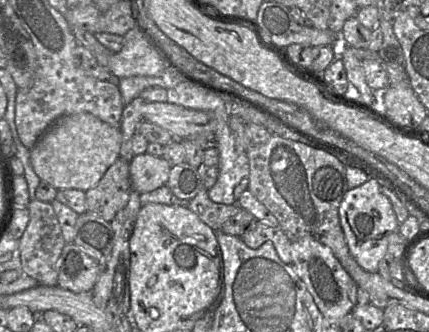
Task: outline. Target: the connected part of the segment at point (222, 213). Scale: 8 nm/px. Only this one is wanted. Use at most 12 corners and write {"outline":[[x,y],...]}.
{"outline":[[206,188],[187,208],[214,231],[241,210],[211,201]]}

